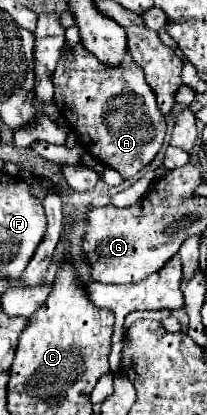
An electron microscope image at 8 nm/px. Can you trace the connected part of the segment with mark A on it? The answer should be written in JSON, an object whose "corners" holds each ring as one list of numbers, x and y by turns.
{"corners":[[81,44,73,46,73,54,75,60,65,62,61,58,53,74,55,104,69,128,81,134,81,146,91,156,119,172,121,178,135,178,153,162,165,138,165,118,157,108,155,94,129,54,121,68,109,68,93,54,87,54]]}

